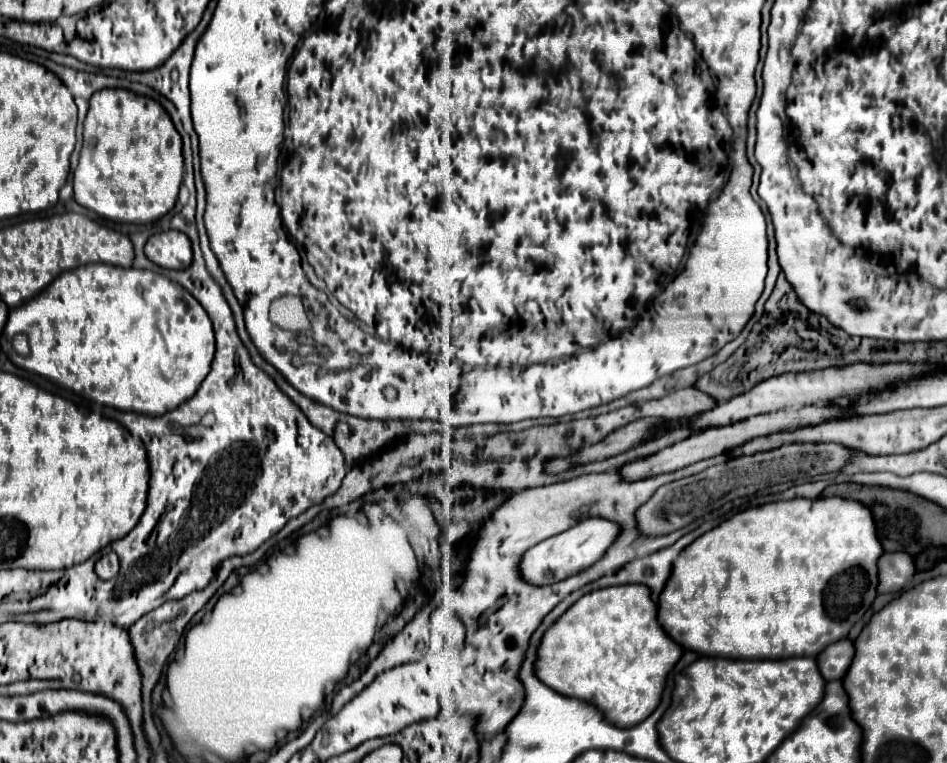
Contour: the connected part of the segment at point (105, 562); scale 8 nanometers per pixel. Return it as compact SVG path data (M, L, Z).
M107 553L103 555L97 563L95 563L95 573L101 577L101 579L111 579L117 575L117 555L115 553Z

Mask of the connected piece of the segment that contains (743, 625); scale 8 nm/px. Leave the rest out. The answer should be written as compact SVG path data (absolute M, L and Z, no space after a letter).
M795 497L751 507L707 531L681 551L657 601L659 621L679 645L709 657L817 657L827 645L847 637L855 621L871 609L879 585L877 561L883 553L873 511L861 501Z

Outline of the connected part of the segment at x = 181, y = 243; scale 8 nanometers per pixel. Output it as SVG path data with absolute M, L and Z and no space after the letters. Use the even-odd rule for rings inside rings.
M175 229L149 237L145 255L149 257L149 261L163 269L185 269L191 265L193 259L189 237Z

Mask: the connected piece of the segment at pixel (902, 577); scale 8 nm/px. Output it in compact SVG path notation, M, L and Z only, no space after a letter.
M885 553L881 557L879 593L899 593L915 575L915 561L909 553Z

